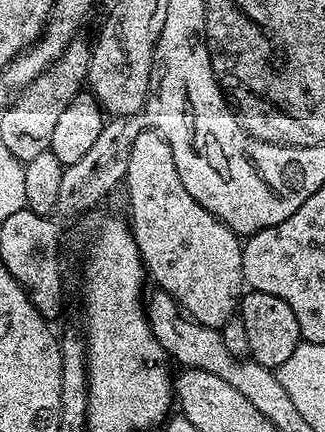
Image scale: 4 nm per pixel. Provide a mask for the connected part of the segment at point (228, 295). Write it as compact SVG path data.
M154 128L143 131L137 136L128 158L128 169L124 180L124 188L130 196L130 232L136 239L136 247L140 251L146 266L149 280L155 281L161 292L167 293L182 308L187 317L204 327L221 330L228 319L232 319L240 309L244 292L242 279L242 246L239 234L233 233L216 215L212 215L188 191L184 183L180 183L180 171L176 171L176 163L172 159L172 148Z

